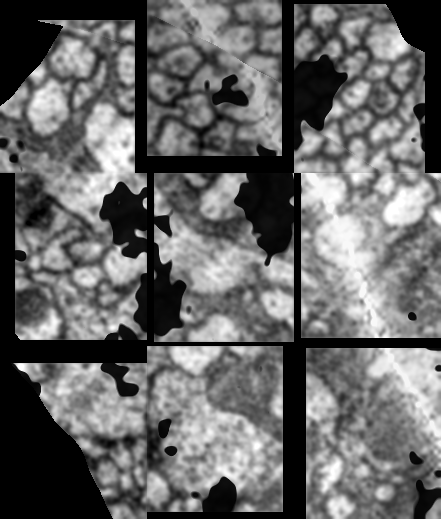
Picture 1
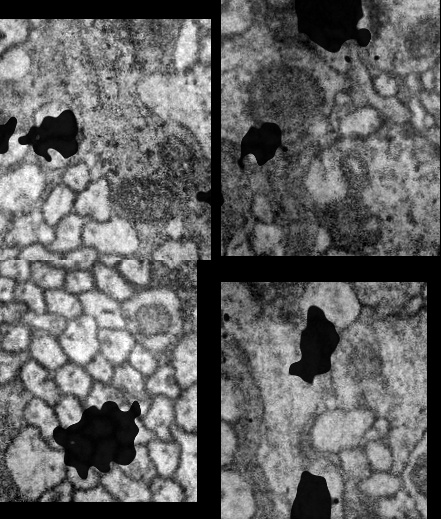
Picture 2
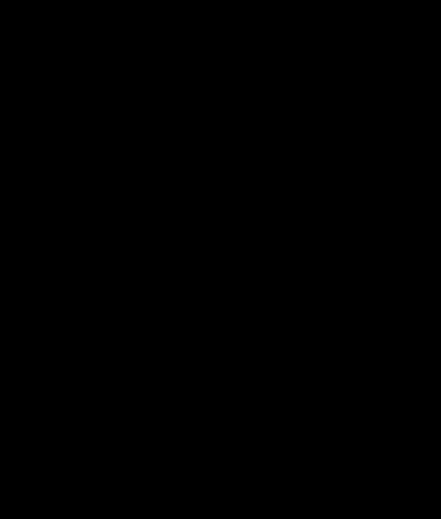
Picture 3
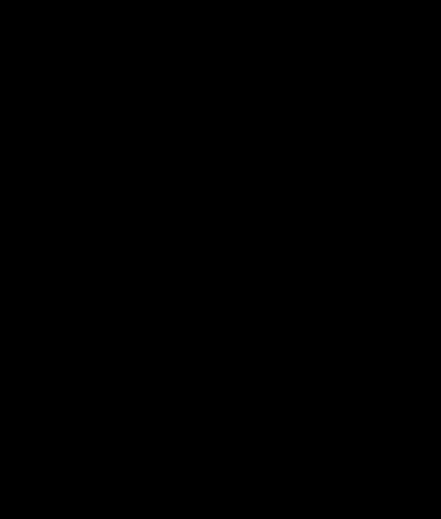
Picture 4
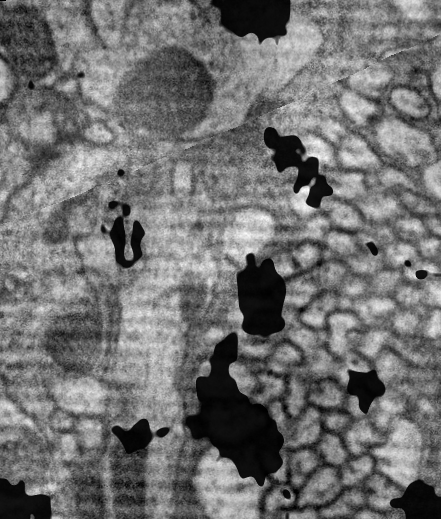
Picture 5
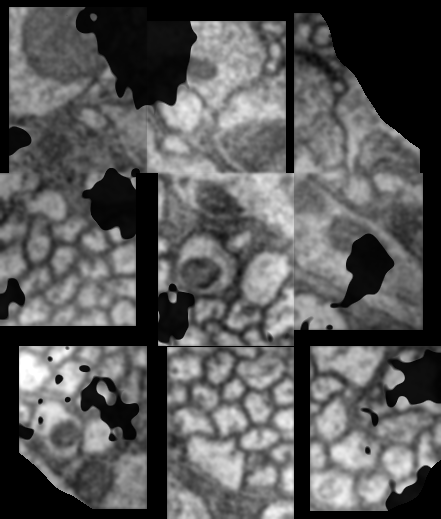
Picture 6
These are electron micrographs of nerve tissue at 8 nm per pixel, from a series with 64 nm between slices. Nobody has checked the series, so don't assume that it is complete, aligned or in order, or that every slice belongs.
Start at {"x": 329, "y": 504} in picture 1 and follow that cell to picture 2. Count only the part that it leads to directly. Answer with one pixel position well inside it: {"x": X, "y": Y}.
{"x": 386, "y": 85}

